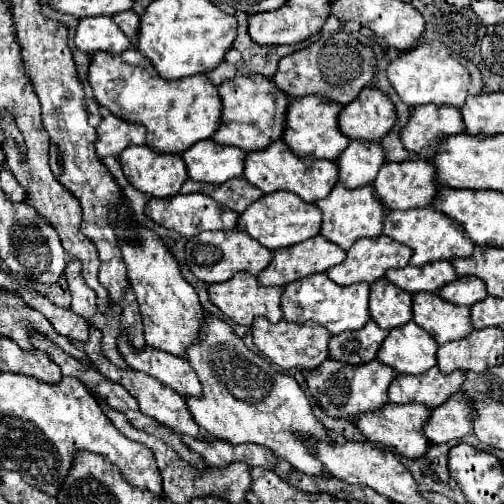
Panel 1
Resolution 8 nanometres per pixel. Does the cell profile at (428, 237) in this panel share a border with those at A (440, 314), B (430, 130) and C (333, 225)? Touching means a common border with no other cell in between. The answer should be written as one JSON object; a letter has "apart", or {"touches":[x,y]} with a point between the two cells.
{"A":"apart","B":"apart","C":{"touches":[383,222]}}

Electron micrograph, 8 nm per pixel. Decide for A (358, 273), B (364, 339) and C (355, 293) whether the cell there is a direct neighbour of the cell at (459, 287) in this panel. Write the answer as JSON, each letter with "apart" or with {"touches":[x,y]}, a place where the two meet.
{"A":"apart","B":"apart","C":"apart"}

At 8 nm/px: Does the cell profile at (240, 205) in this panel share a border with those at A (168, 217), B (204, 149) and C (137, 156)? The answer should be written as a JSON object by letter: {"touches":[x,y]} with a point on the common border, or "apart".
{"A":{"touches":[212,198]},"B":{"touches":[213,183]},"C":{"touches":[182,184]}}

